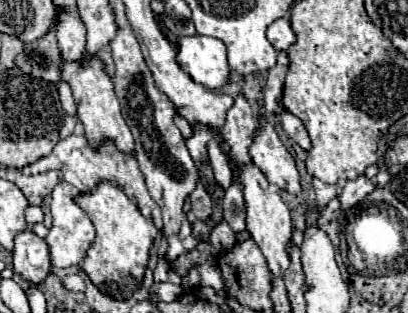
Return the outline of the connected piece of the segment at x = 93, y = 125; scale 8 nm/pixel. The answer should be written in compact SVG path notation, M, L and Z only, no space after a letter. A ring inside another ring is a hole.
M83 55L77 61L61 59L61 79L71 85L77 115L85 127L85 135L91 145L97 145L103 139L113 139L121 151L133 151L133 135L121 115L121 105L115 95L115 85L105 71L105 63L97 55Z

